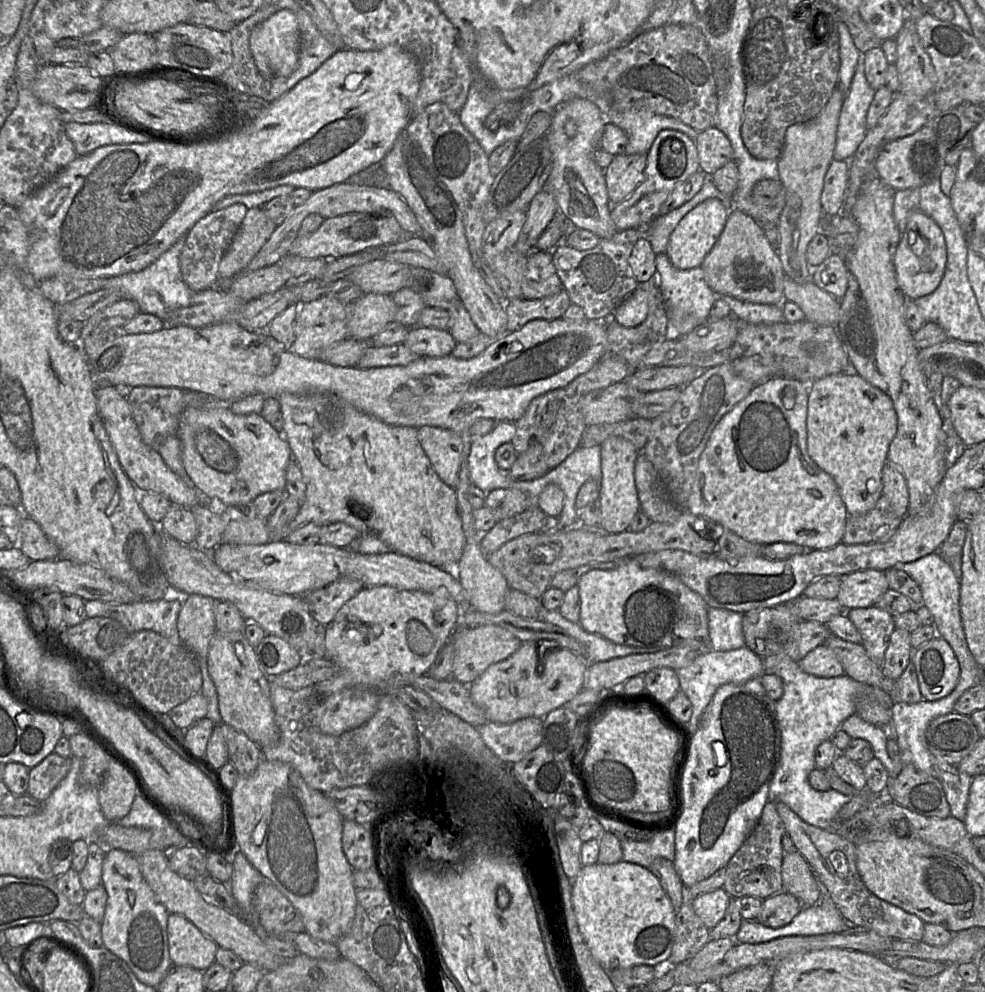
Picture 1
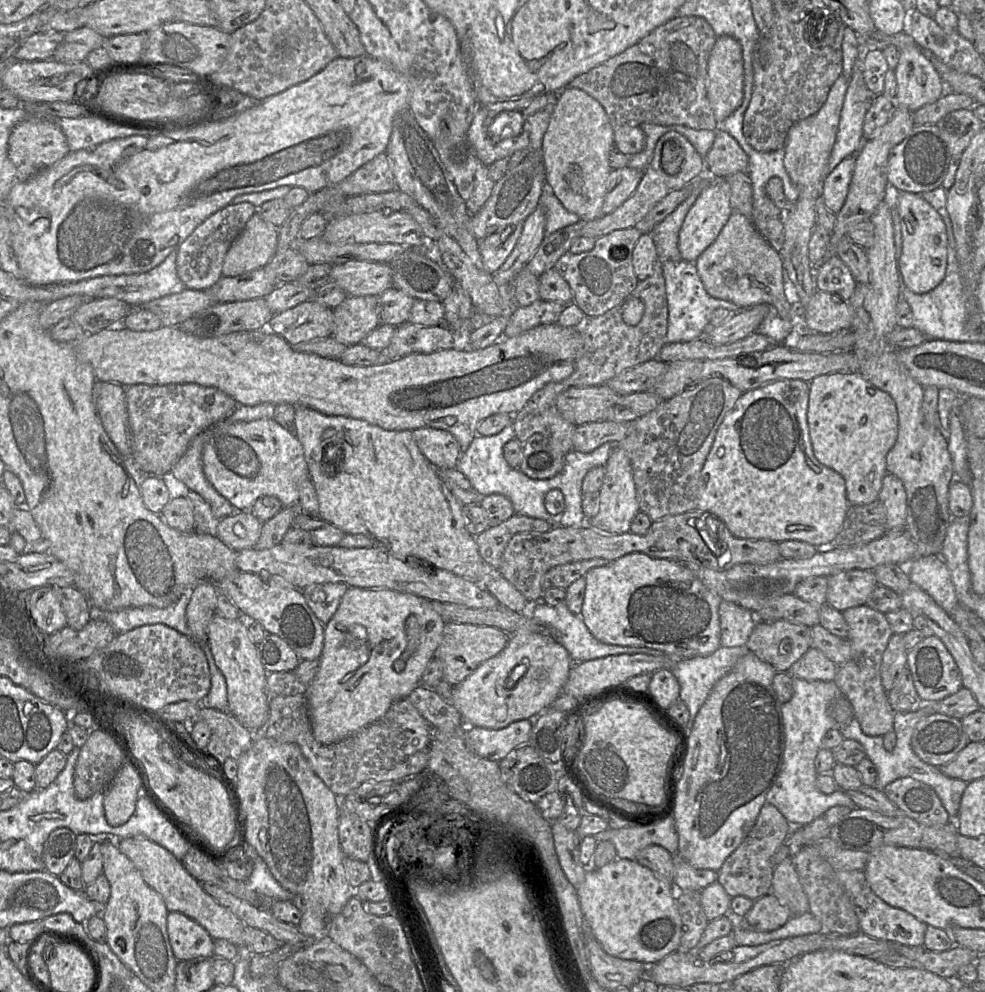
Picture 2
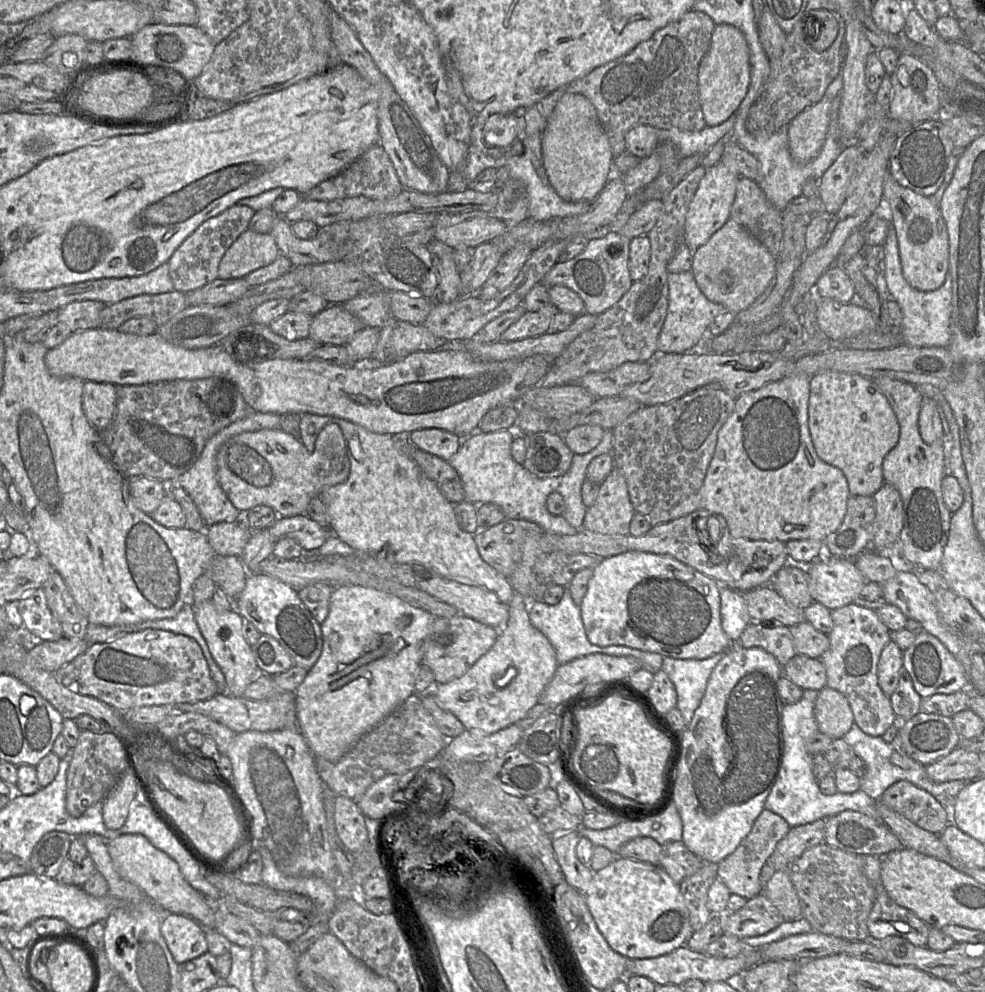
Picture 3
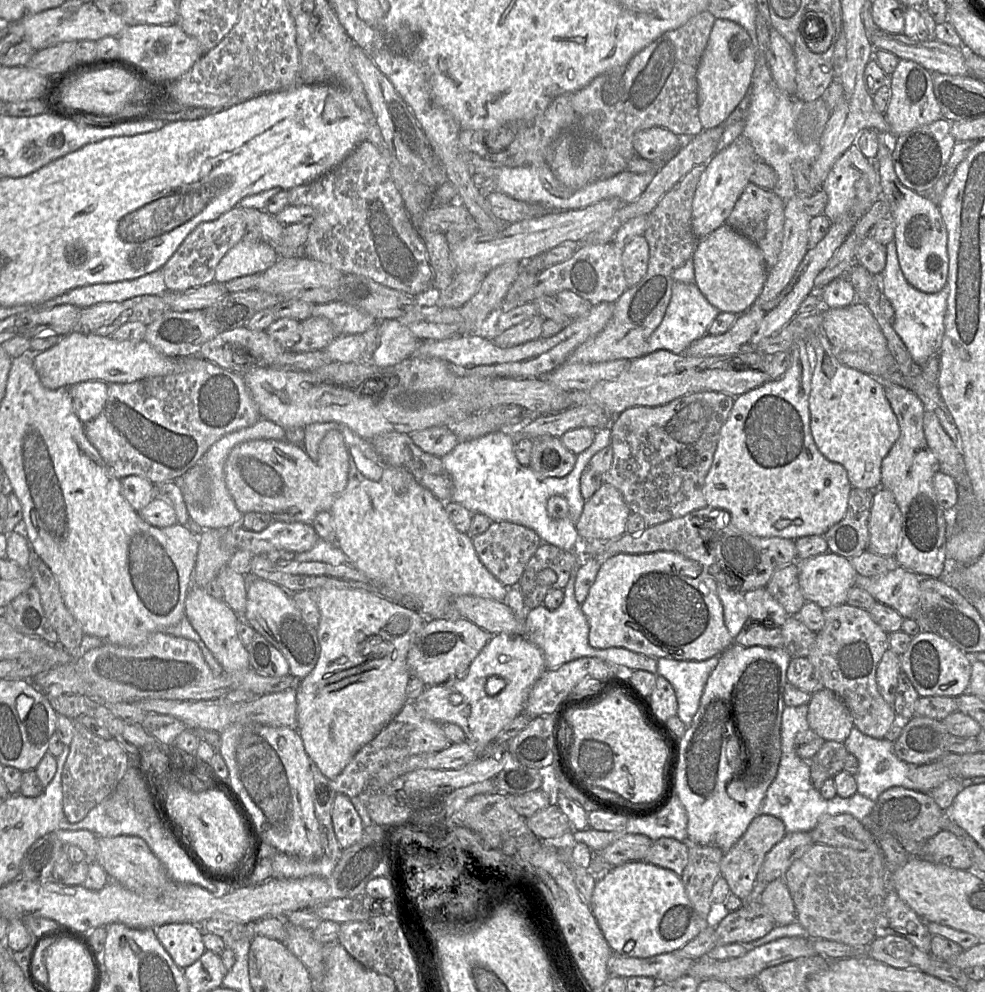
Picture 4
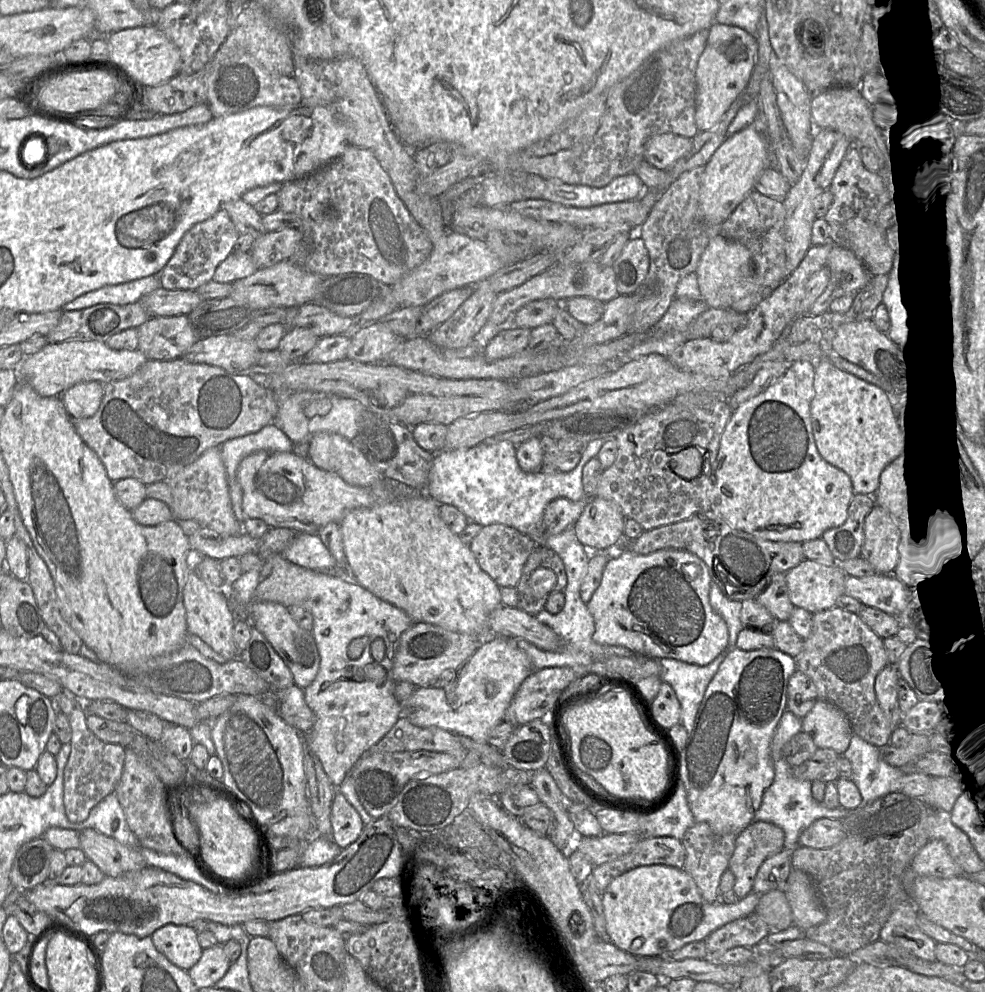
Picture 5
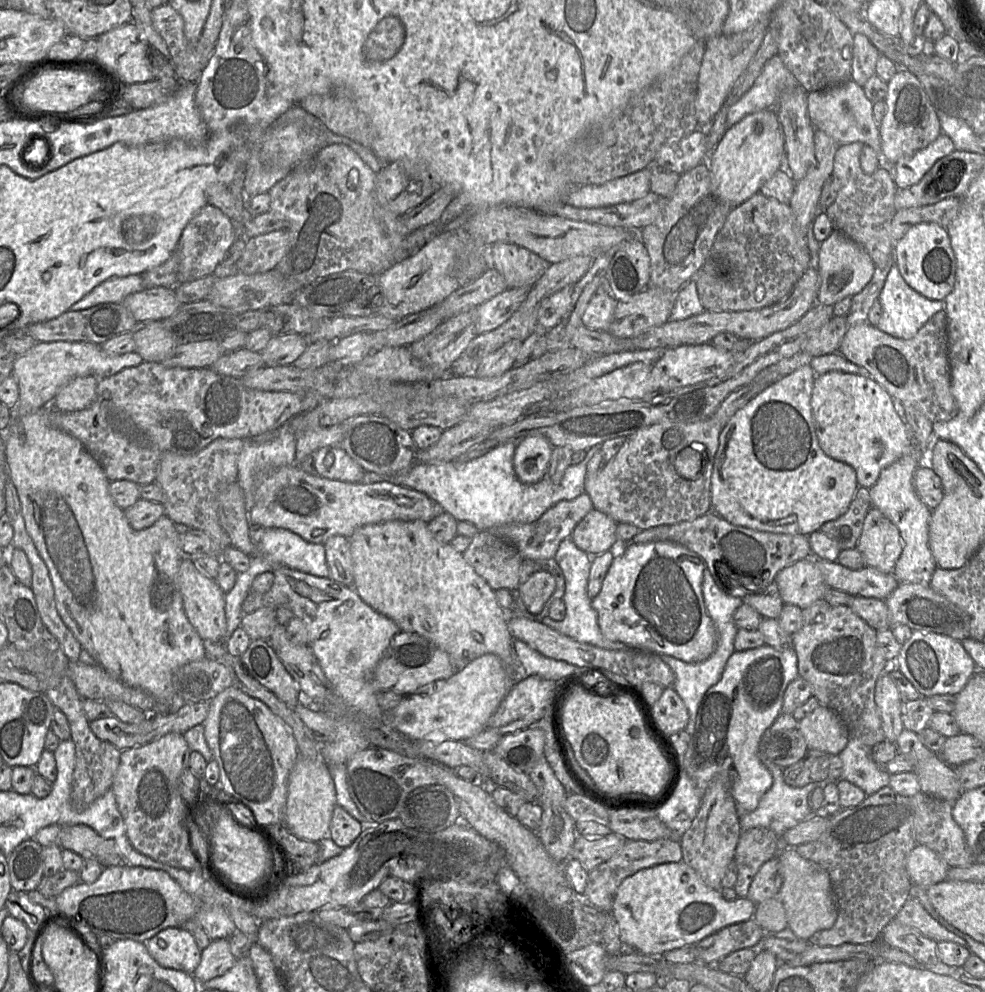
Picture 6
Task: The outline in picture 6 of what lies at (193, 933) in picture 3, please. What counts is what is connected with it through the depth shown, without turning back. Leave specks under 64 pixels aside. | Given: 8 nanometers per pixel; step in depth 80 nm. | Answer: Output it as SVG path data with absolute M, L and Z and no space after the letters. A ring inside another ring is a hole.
M169 927L144 942L148 953L162 967L193 974L202 950L194 935L181 927Z

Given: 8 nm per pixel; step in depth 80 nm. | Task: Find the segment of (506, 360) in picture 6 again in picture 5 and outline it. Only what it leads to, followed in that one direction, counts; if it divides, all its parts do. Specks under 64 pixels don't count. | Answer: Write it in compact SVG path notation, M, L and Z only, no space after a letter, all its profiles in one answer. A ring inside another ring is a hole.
M526 327L507 328L498 332L485 346L485 357L489 361L508 358L526 349L531 329Z

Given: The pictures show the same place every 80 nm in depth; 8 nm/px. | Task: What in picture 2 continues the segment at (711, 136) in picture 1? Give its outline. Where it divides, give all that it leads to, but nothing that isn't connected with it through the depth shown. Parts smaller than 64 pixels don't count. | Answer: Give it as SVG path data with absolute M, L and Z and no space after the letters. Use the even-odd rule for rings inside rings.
M718 125L715 132L713 145L704 156L710 174L714 178L725 178L737 172L747 173L749 158L738 142Z

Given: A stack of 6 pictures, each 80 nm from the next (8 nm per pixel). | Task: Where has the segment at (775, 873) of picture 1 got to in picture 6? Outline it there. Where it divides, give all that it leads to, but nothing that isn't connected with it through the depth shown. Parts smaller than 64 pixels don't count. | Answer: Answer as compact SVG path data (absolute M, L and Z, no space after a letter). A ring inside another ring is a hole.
M764 827L751 828L741 833L733 859L737 866L737 880L733 889L739 898L747 896L760 867L776 857L781 846L781 838Z

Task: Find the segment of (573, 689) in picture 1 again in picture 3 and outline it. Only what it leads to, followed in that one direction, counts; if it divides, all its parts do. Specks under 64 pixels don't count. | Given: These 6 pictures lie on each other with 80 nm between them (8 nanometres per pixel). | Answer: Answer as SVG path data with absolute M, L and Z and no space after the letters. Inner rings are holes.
M514 593L508 603L509 619L499 630L498 637L490 650L461 677L435 686L434 699L437 704L453 713L467 730L482 730L495 733L522 719L535 706L545 687L558 667L555 649L549 640L537 630L529 619L529 603L519 593Z

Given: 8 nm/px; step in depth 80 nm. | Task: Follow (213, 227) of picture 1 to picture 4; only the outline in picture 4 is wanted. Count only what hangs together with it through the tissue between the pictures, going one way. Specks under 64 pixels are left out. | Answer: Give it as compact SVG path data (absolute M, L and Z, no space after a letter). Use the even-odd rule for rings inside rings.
M239 204L217 219L200 223L181 243L162 267L168 291L183 291L214 281L216 266L221 258L243 237L246 223Z

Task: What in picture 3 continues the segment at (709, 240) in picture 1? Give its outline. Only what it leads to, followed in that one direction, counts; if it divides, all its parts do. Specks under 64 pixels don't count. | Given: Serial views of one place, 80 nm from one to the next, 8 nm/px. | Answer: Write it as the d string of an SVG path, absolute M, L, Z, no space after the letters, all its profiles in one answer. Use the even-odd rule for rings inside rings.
M721 162L706 170L689 204L684 224L683 241L693 251L704 245L730 218L738 178L739 176L732 173Z

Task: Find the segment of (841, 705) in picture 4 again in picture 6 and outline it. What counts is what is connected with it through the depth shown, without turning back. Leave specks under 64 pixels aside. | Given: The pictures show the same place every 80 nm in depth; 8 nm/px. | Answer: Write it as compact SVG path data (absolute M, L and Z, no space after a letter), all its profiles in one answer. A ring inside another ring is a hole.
M822 705L798 721L797 729L809 750L820 750L831 755L838 755L850 739L849 731L839 715Z

